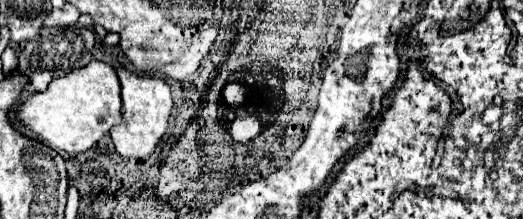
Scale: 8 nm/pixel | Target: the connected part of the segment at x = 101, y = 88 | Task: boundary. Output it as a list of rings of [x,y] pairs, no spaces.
[[[90,62],[84,68],[52,80],[44,92],[28,96],[18,106],[16,116],[44,146],[58,152],[80,154],[90,150],[112,126],[120,124],[120,106],[120,82],[114,66],[106,62]]]

